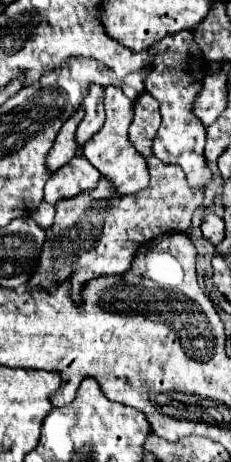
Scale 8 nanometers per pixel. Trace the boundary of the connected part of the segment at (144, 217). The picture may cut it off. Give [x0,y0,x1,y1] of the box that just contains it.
[31,93,203,285]

